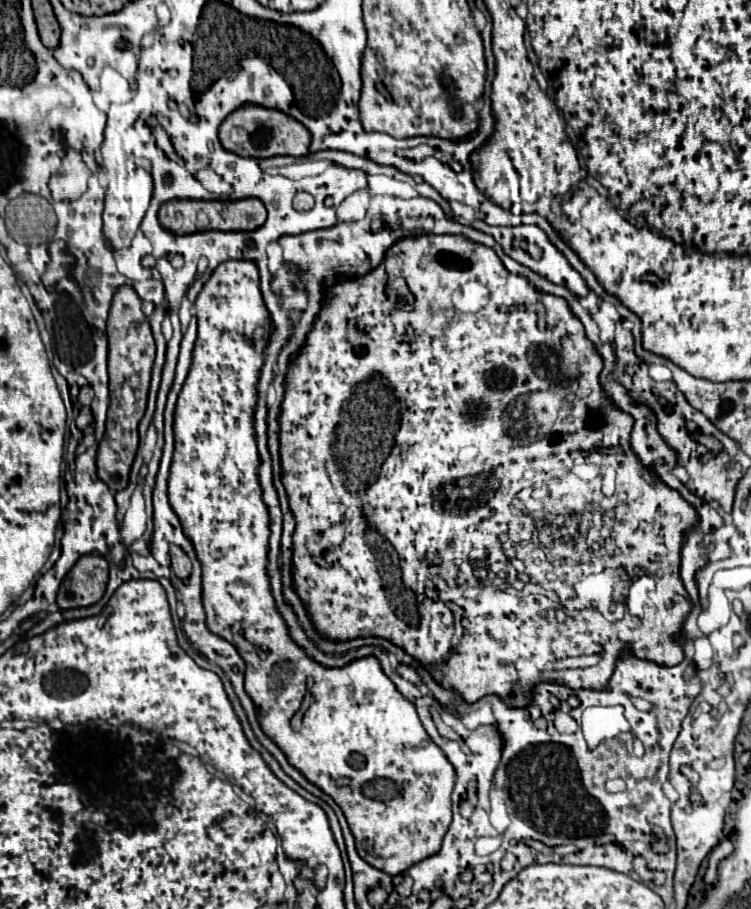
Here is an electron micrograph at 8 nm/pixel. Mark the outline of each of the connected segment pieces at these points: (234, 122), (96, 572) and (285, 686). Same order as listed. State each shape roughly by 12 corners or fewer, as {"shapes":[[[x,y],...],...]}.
{"shapes":[[[242,106],[218,130],[244,158],[306,156],[310,132],[280,110]],[[82,556],[62,580],[58,608],[86,608],[106,590],[108,562]],[[254,262],[196,298],[168,498],[264,734],[394,876],[456,774],[374,656],[322,668],[266,578]]]}

